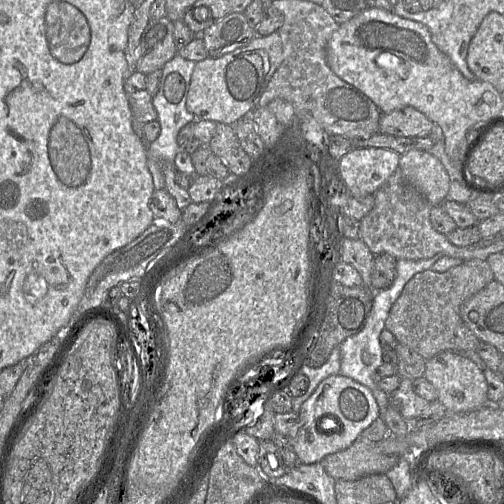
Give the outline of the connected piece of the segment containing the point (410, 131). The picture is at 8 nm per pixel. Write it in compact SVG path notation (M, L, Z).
M407 106L382 114L379 132L394 136L425 137L431 134L434 123L422 112Z

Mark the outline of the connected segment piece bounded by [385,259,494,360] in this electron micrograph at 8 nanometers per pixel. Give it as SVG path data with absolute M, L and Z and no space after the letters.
M479 259L463 261L445 272L426 270L416 273L392 304L385 328L399 343L416 351L425 360L445 350L476 351L480 340L463 322L460 309L468 298L492 280L494 275L487 260Z

